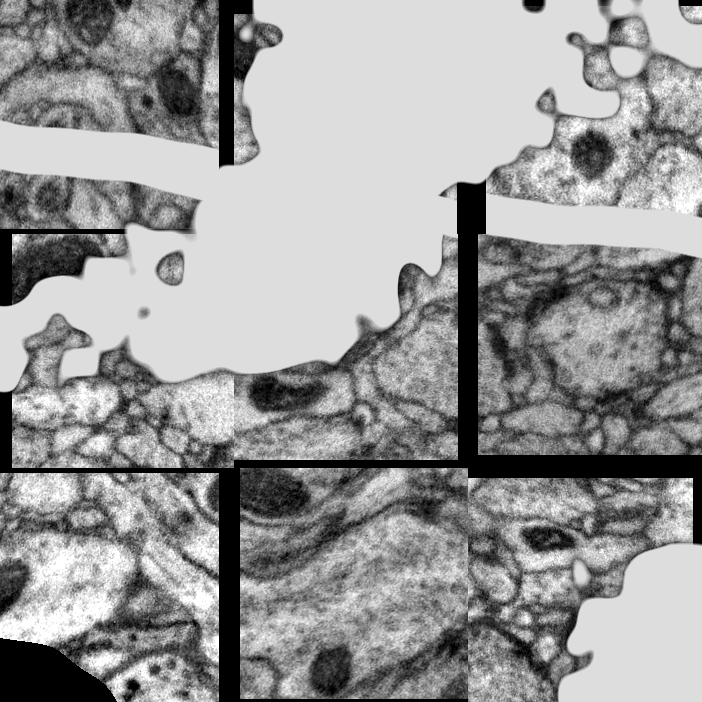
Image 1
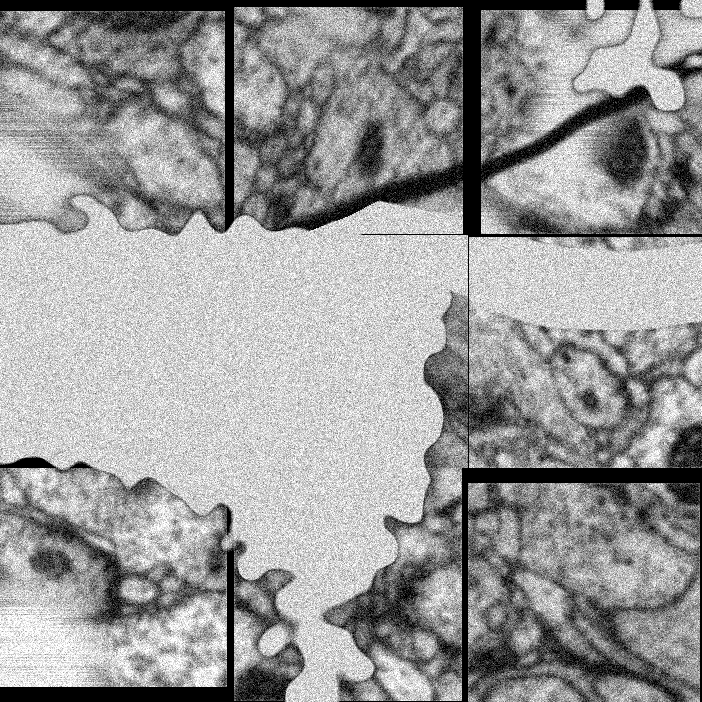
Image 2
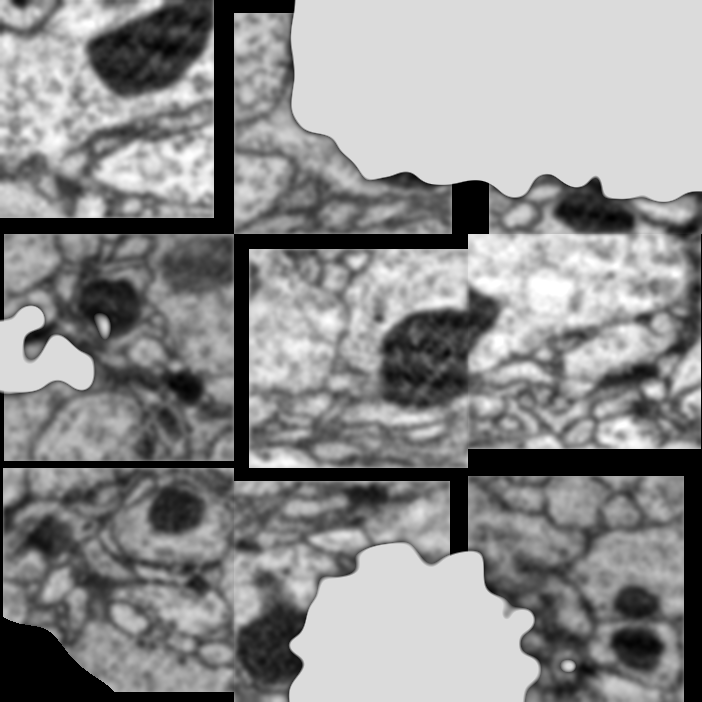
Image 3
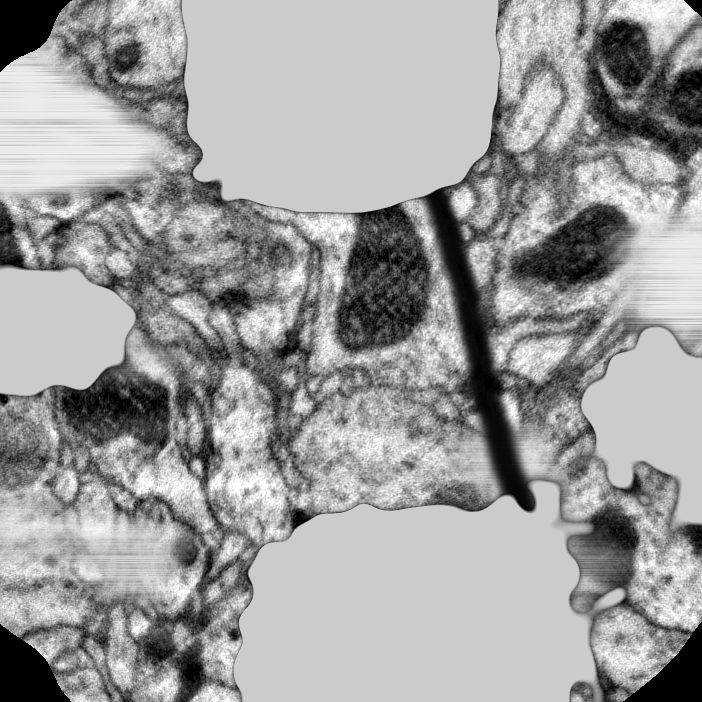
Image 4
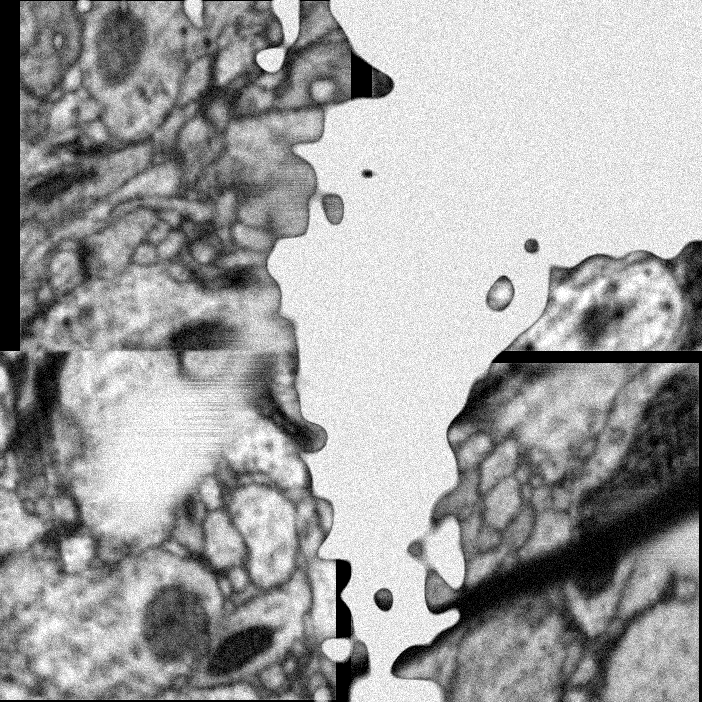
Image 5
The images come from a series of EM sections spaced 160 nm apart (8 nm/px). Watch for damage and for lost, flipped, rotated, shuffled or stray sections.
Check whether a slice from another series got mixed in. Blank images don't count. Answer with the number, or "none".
none

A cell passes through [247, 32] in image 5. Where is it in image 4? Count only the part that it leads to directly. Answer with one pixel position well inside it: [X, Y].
[97, 513]

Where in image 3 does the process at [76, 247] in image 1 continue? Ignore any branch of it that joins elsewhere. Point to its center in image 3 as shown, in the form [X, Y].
[667, 572]

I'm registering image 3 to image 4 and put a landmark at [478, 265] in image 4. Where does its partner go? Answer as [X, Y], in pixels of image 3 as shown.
[424, 203]

